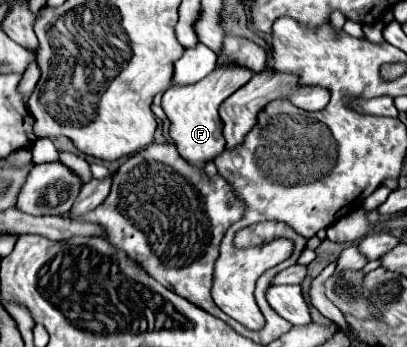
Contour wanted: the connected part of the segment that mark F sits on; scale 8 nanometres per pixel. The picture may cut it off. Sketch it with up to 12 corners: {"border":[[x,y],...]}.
{"border":[[216,66],[162,96],[170,138],[192,164],[224,148],[218,106],[252,78]]}

